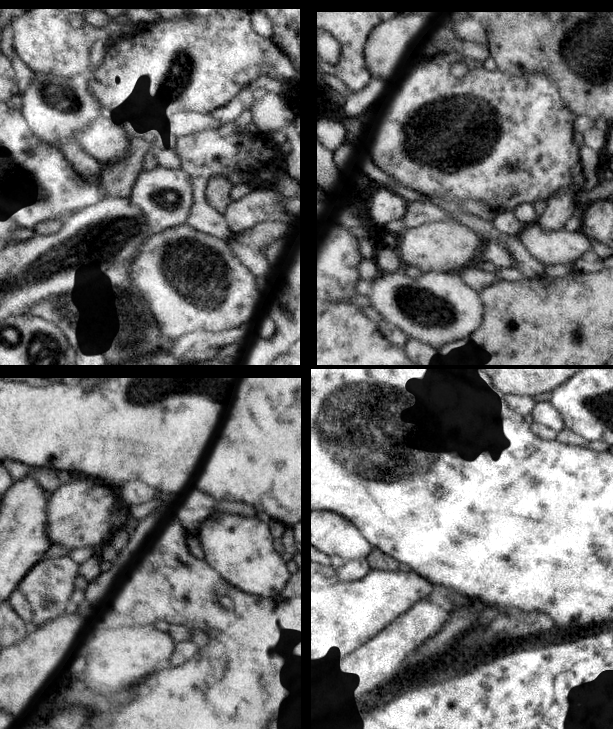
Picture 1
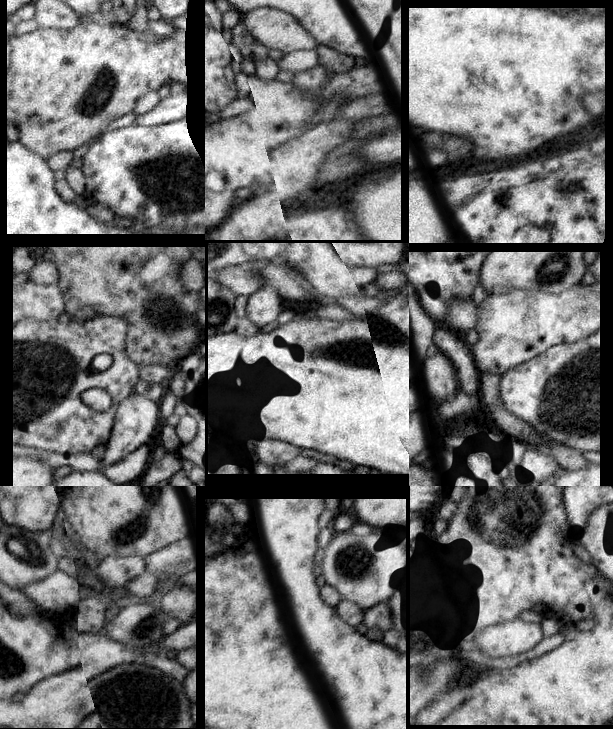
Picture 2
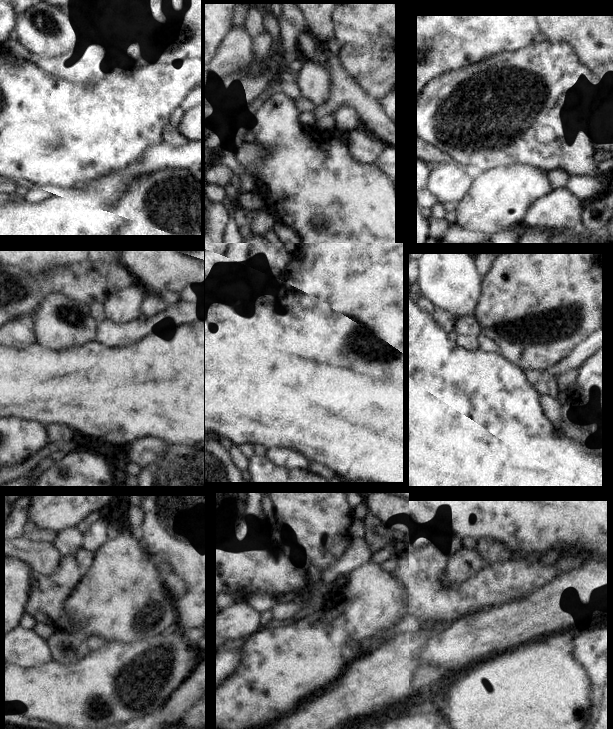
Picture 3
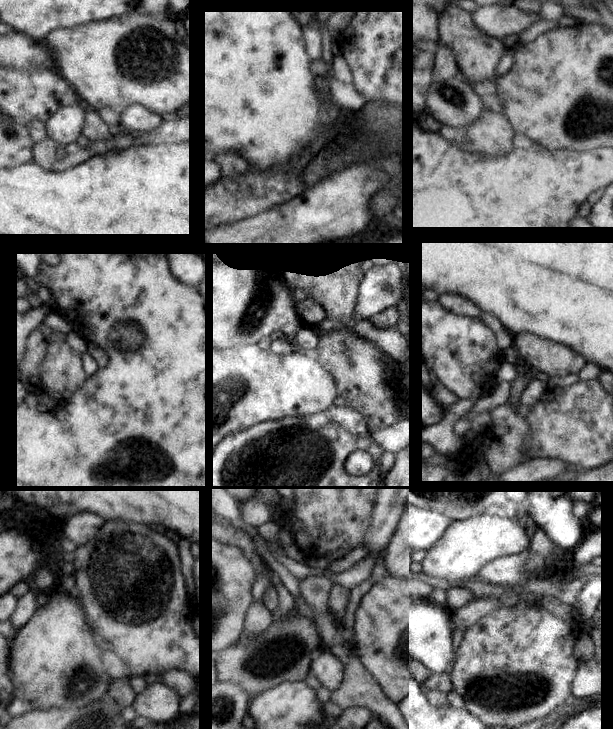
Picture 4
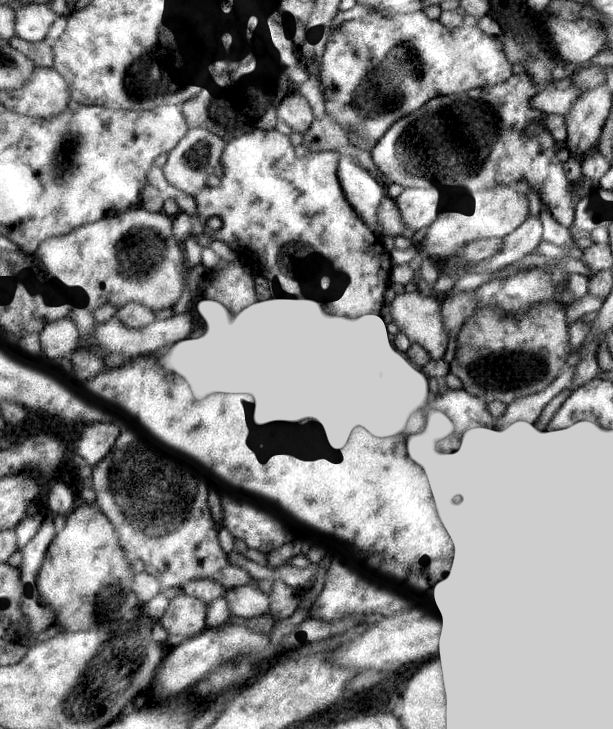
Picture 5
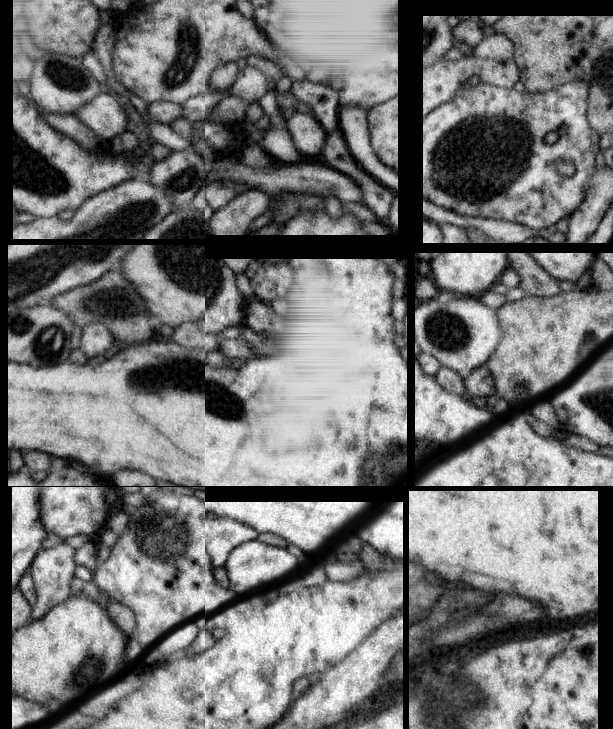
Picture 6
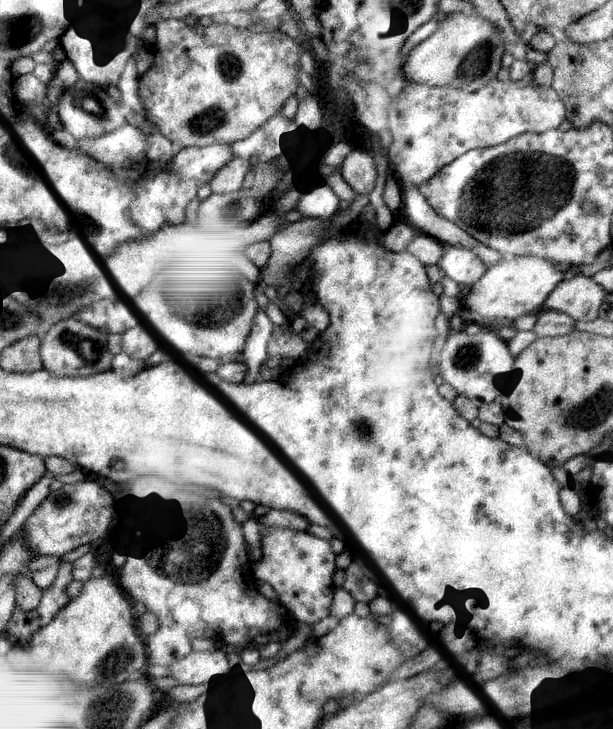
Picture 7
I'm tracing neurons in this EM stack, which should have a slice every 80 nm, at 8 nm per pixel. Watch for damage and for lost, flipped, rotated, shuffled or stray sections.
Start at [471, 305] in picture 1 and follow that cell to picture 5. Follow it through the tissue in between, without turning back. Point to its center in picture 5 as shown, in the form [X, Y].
[420, 317]

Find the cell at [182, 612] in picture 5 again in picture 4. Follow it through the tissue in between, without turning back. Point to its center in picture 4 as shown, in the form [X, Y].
[160, 703]

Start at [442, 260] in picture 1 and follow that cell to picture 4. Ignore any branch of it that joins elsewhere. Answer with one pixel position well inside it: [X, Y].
[468, 544]

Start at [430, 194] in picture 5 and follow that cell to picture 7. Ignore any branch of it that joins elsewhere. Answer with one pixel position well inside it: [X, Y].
[459, 264]

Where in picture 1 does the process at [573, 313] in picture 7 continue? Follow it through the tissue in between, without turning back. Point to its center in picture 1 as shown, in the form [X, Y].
[565, 247]

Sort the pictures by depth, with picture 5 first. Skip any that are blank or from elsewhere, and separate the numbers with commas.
5, 4, 3, 7, 2, 6, 1

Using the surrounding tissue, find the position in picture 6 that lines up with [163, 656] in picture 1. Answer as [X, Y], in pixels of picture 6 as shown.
[189, 643]

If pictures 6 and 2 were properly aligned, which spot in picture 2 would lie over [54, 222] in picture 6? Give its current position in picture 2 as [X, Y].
[3, 700]

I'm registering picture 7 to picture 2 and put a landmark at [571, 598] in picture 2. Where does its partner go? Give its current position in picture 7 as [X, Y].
[254, 626]

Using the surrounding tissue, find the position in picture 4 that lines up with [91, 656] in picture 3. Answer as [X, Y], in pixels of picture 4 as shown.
[15, 728]

